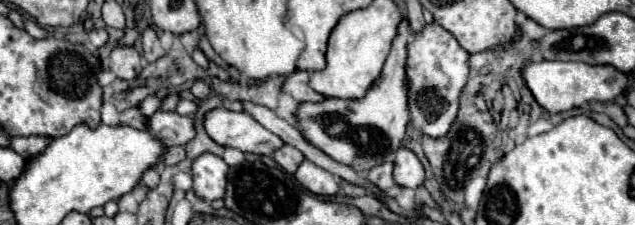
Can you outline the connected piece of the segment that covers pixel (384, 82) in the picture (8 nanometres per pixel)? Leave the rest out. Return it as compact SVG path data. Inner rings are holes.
M409 24L399 26L399 34L393 40L393 48L383 64L379 78L371 84L367 94L359 100L327 98L317 104L299 104L297 120L303 128L305 138L329 154L333 160L351 166L355 172L363 174L373 166L381 164L389 152L401 146L401 140L409 122L407 108L407 88L405 88L405 44L409 36Z

